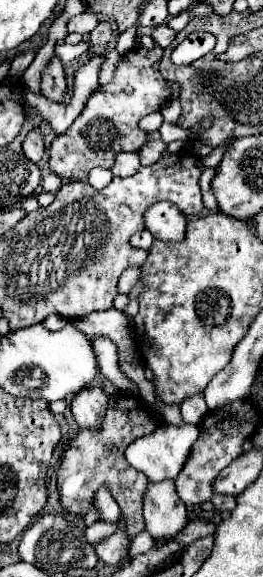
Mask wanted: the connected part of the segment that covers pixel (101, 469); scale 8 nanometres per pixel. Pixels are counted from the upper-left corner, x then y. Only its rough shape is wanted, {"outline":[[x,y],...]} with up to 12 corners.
{"outline":[[134,394],[110,396],[102,424],[80,428],[60,468],[72,514],[108,484],[134,538],[148,478],[124,450],[160,426]]}

